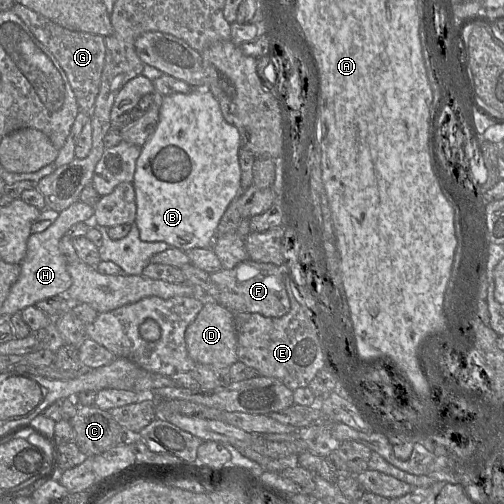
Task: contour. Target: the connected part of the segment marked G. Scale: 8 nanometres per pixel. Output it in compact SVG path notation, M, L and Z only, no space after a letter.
M15 3L12 11L54 55L64 70L81 111L91 113L98 95L105 61L105 37L66 29L28 7Z

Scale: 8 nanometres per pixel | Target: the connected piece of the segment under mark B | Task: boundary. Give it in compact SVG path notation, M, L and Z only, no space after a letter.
M192 89L189 93L161 97L158 124L141 148L133 180L137 207L135 223L141 240L165 242L183 251L212 247L222 215L242 191L240 147L237 128L226 122L218 101L209 90Z

